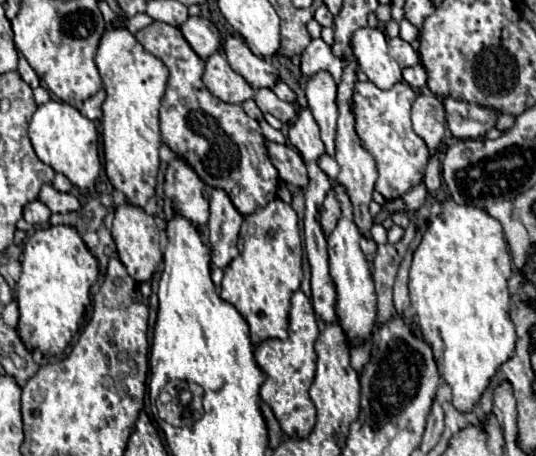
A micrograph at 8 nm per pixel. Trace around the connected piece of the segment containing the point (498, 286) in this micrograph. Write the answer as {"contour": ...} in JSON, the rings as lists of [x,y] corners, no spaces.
{"contour":[[[452,196],[440,202],[440,206],[442,222],[430,222],[422,242],[414,250],[410,268],[410,300],[416,310],[422,336],[432,344],[442,380],[452,388],[452,404],[460,412],[468,412],[480,400],[480,394],[486,390],[498,366],[514,354],[516,332],[508,318],[508,280],[512,276],[512,258],[508,254],[502,224],[486,210],[476,206],[460,206],[452,200]]]}

